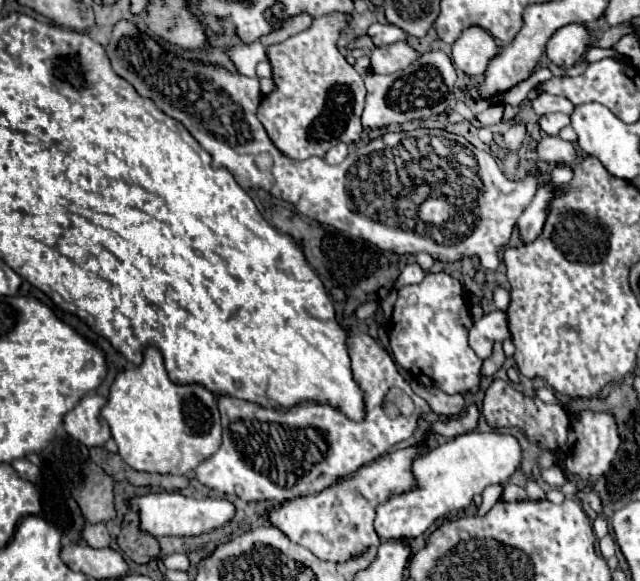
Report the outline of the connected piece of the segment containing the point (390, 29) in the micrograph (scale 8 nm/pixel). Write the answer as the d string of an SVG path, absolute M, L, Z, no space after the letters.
M375 22L367 28L367 35L375 46L387 46L387 44L393 44L393 42L399 42L399 40L407 40L407 34L393 26L393 24L381 24Z

